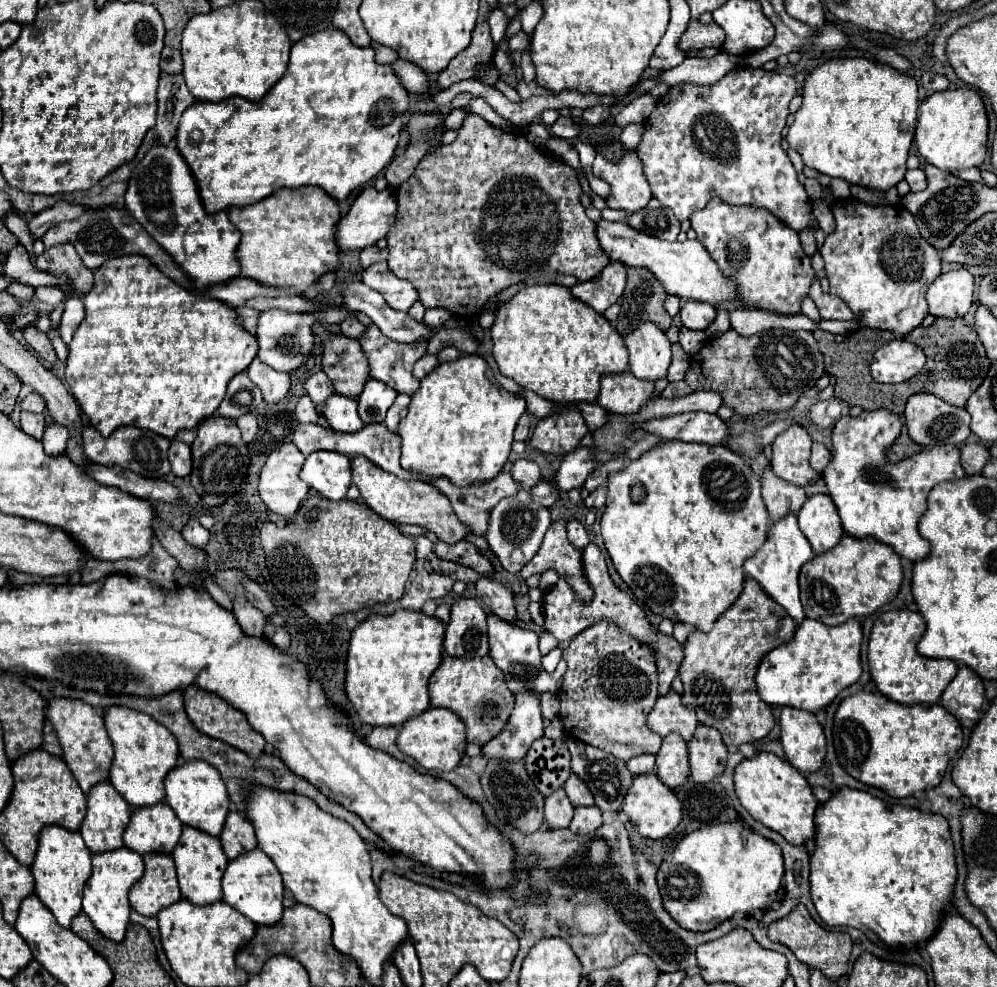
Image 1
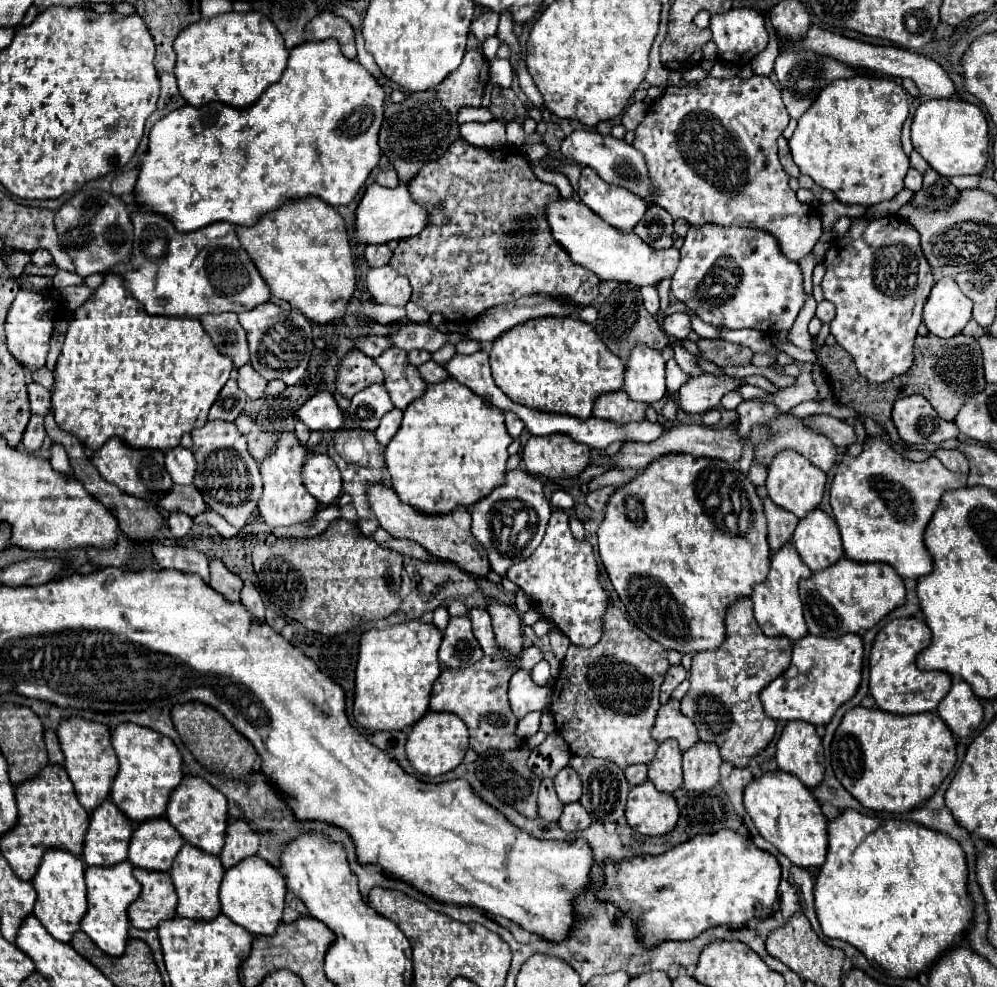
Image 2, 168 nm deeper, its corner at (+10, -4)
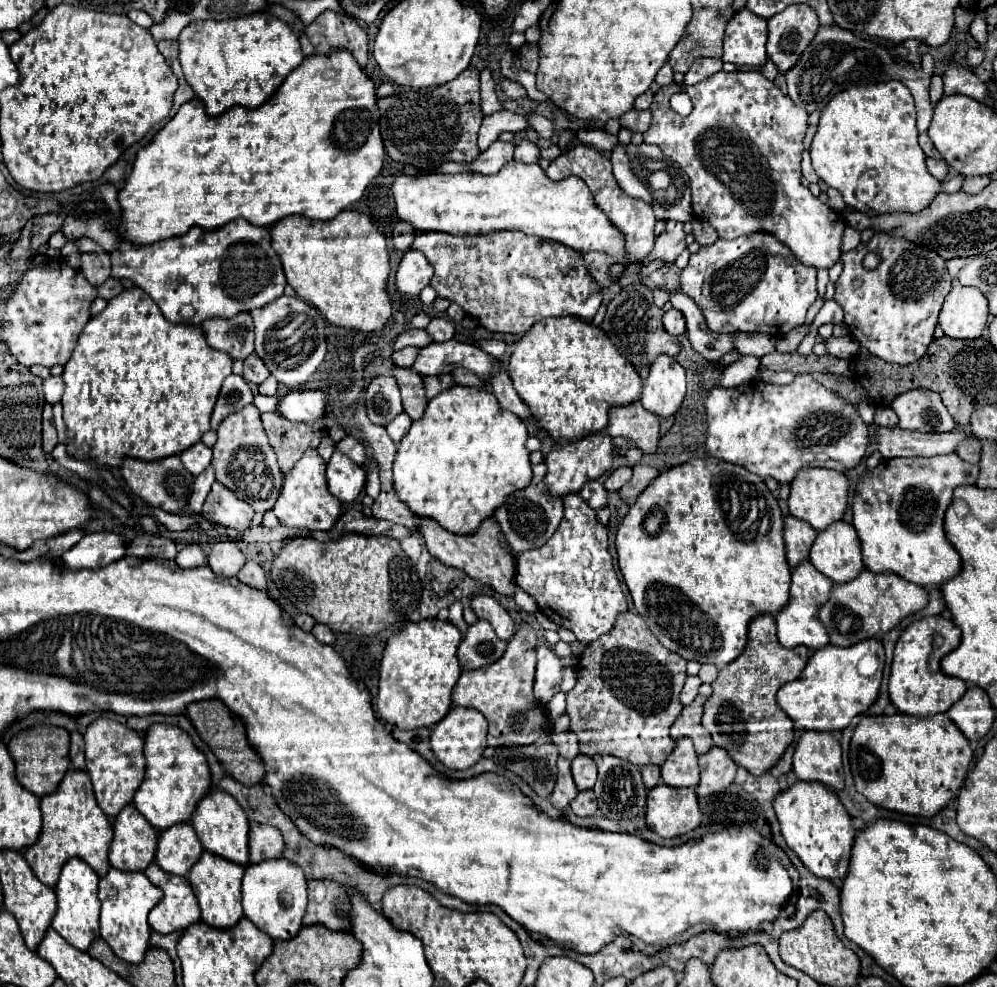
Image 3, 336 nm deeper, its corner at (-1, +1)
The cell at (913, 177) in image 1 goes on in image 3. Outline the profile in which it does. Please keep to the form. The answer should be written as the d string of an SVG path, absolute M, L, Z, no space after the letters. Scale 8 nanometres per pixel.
M926 159L926 167L928 167L928 173L934 175L936 179L944 179L946 173L948 173L948 165L944 161L936 161L936 159Z

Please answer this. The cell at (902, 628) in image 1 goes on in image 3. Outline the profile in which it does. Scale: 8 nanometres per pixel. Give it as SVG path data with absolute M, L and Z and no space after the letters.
M942 615L918 619L900 633L894 645L894 661L888 683L890 701L896 705L900 713L914 717L930 717L948 711L964 695L968 685L940 671L940 659L954 647L958 647L958 643L960 643L958 627Z

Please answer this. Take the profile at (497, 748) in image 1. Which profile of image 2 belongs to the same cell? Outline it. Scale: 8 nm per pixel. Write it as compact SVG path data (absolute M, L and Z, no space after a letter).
M519 670L509 682L509 702L513 714L521 720L533 710L547 710L551 704L551 688L537 686L531 680L531 672Z

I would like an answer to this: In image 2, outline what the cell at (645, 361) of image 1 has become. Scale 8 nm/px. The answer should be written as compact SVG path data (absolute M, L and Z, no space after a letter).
M637 344L627 360L623 390L629 394L631 400L643 404L659 402L665 396L663 356L645 344Z

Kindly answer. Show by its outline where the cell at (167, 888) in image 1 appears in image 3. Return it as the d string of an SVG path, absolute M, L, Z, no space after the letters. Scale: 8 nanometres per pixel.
M150 863L144 875L164 891L164 899L160 899L160 903L156 903L156 907L148 915L150 927L154 931L182 931L188 925L200 921L200 907L196 903L196 897L192 895L192 887L188 887L186 877L168 875L166 871L160 871L156 863Z

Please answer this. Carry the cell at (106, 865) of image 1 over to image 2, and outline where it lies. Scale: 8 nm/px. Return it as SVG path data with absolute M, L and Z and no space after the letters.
M121 862L115 866L87 866L85 868L89 910L87 910L87 916L83 916L83 920L81 920L81 930L107 956L121 956L125 952L125 946L127 946L127 938L129 938L127 908L141 894L141 884L133 878L131 868L133 866L129 862Z

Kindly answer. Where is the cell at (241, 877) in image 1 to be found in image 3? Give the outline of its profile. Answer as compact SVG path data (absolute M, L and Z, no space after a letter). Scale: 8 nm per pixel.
M270 859L264 863L248 865L242 879L242 907L258 929L272 939L292 939L302 927L302 915L306 911L306 877L296 863L288 859Z

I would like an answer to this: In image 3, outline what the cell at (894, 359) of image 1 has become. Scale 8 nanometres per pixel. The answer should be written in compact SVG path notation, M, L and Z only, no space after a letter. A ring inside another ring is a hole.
M878 231L868 243L862 243L852 251L842 253L842 263L844 263L844 271L836 281L834 299L844 309L844 325L850 329L852 337L862 347L866 347L872 355L880 357L886 363L910 365L918 361L934 339L938 313L950 291L950 275L946 271L946 263L942 261L942 257L908 239L900 239L896 235L884 235L884 231ZM868 253L880 255L882 261L876 269L864 267L864 257Z

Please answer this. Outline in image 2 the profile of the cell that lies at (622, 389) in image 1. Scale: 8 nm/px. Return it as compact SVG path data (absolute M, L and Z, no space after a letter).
M609 392L595 400L593 416L601 420L609 420L615 424L629 424L629 422L641 422L645 420L645 404L637 404L635 400L629 400L627 392Z

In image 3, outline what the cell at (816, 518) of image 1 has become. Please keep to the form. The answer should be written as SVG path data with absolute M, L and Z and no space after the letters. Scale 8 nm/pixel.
M836 521L820 531L810 551L810 563L834 583L852 581L864 569L854 527L846 521Z

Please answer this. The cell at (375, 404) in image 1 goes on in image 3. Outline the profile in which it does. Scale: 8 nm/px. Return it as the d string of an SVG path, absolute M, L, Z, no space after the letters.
M378 375L366 389L368 419L376 425L388 425L398 413L402 413L400 391L392 375Z

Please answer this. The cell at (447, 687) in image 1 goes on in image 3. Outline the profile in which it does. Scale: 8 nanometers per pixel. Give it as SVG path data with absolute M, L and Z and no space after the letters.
M522 623L514 637L507 643L506 653L502 659L488 667L474 671L462 671L458 683L452 691L452 703L458 707L478 709L488 721L488 745L530 745L540 741L550 733L552 725L546 717L544 705L538 703L532 695L534 667L536 667L536 633L528 623Z

